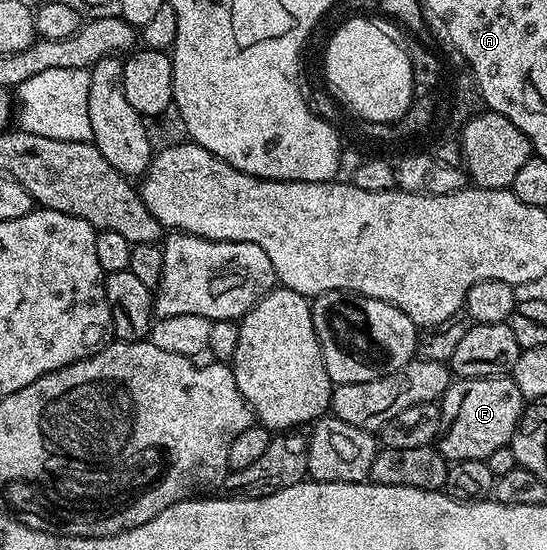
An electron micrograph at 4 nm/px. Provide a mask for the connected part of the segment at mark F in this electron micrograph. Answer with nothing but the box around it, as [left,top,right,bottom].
[439,375,525,462]

